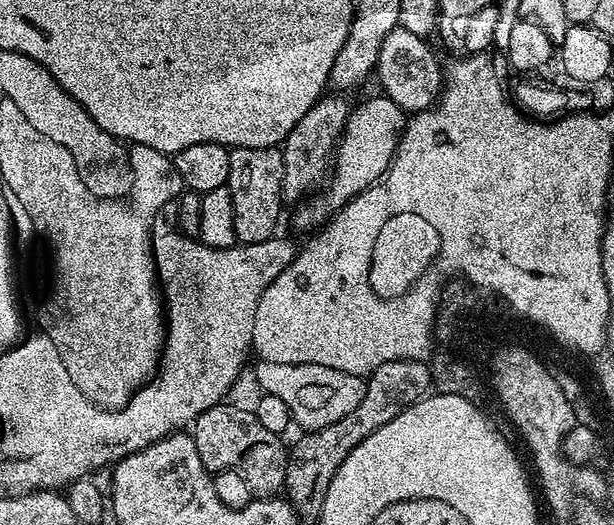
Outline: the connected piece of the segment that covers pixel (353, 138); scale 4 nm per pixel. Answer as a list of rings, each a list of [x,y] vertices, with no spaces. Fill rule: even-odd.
[[[368,98],[361,106],[354,106],[344,124],[344,133],[334,147],[334,161],[331,163],[326,185],[293,209],[297,209],[292,214],[293,224],[300,230],[315,231],[323,227],[351,198],[380,181],[392,164],[405,125],[406,111],[398,108],[398,104],[394,104],[394,100],[389,98]]]

